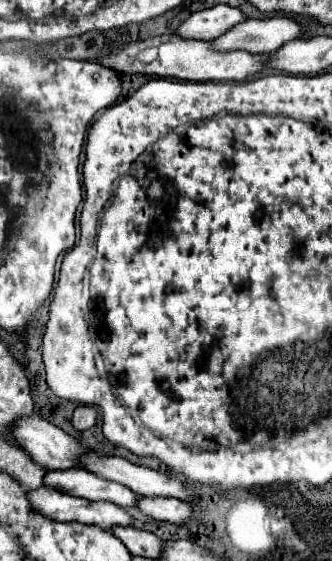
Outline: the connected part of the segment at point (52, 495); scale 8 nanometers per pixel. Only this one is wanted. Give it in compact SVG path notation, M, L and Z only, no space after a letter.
M41 487L27 493L29 507L53 521L69 523L79 521L87 525L99 525L101 529L111 529L113 525L131 525L129 513L109 501L87 501L81 497L71 497L59 489Z

